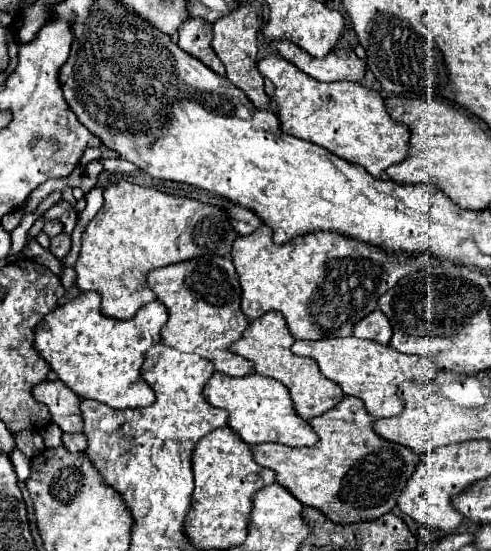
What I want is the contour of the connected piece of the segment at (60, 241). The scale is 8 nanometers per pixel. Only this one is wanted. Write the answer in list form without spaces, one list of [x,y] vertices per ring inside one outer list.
[[[62,232],[62,234],[54,236],[50,242],[52,242],[52,244],[50,244],[50,252],[52,252],[58,260],[62,260],[62,258],[70,252],[72,236],[70,236],[70,234],[66,234],[66,232]]]

